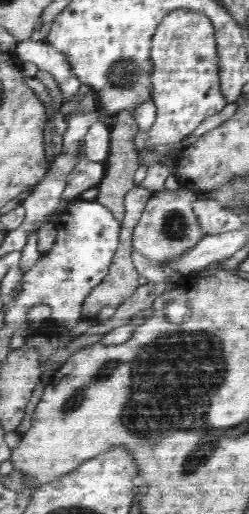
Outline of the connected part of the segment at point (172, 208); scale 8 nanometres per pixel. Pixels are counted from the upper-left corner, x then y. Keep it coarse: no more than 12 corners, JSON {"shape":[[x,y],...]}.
{"shape":[[154,193],[133,249],[170,263],[206,235],[192,208],[199,193]]}

